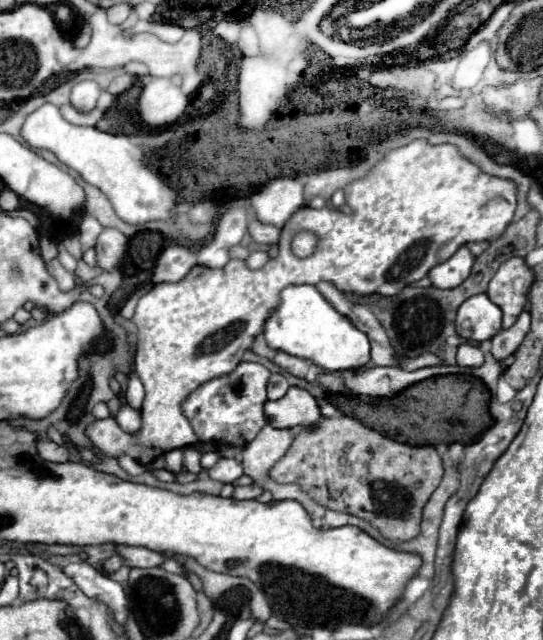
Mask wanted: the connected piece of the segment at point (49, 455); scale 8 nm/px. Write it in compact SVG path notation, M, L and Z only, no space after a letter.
M45 439L45 441L39 441L39 455L43 459L47 459L47 461L61 463L61 461L67 461L69 459L69 447L57 445L57 443Z

